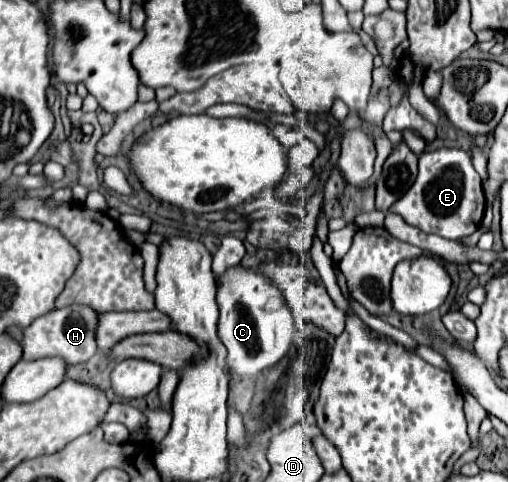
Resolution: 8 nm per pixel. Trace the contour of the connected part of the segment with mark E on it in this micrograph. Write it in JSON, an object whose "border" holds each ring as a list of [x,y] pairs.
{"border":[[[440,148],[420,154],[418,178],[412,188],[392,204],[390,212],[400,214],[410,226],[426,234],[440,234],[448,240],[460,240],[480,228],[486,200],[482,192],[480,174],[472,166],[468,152],[458,148]]]}

